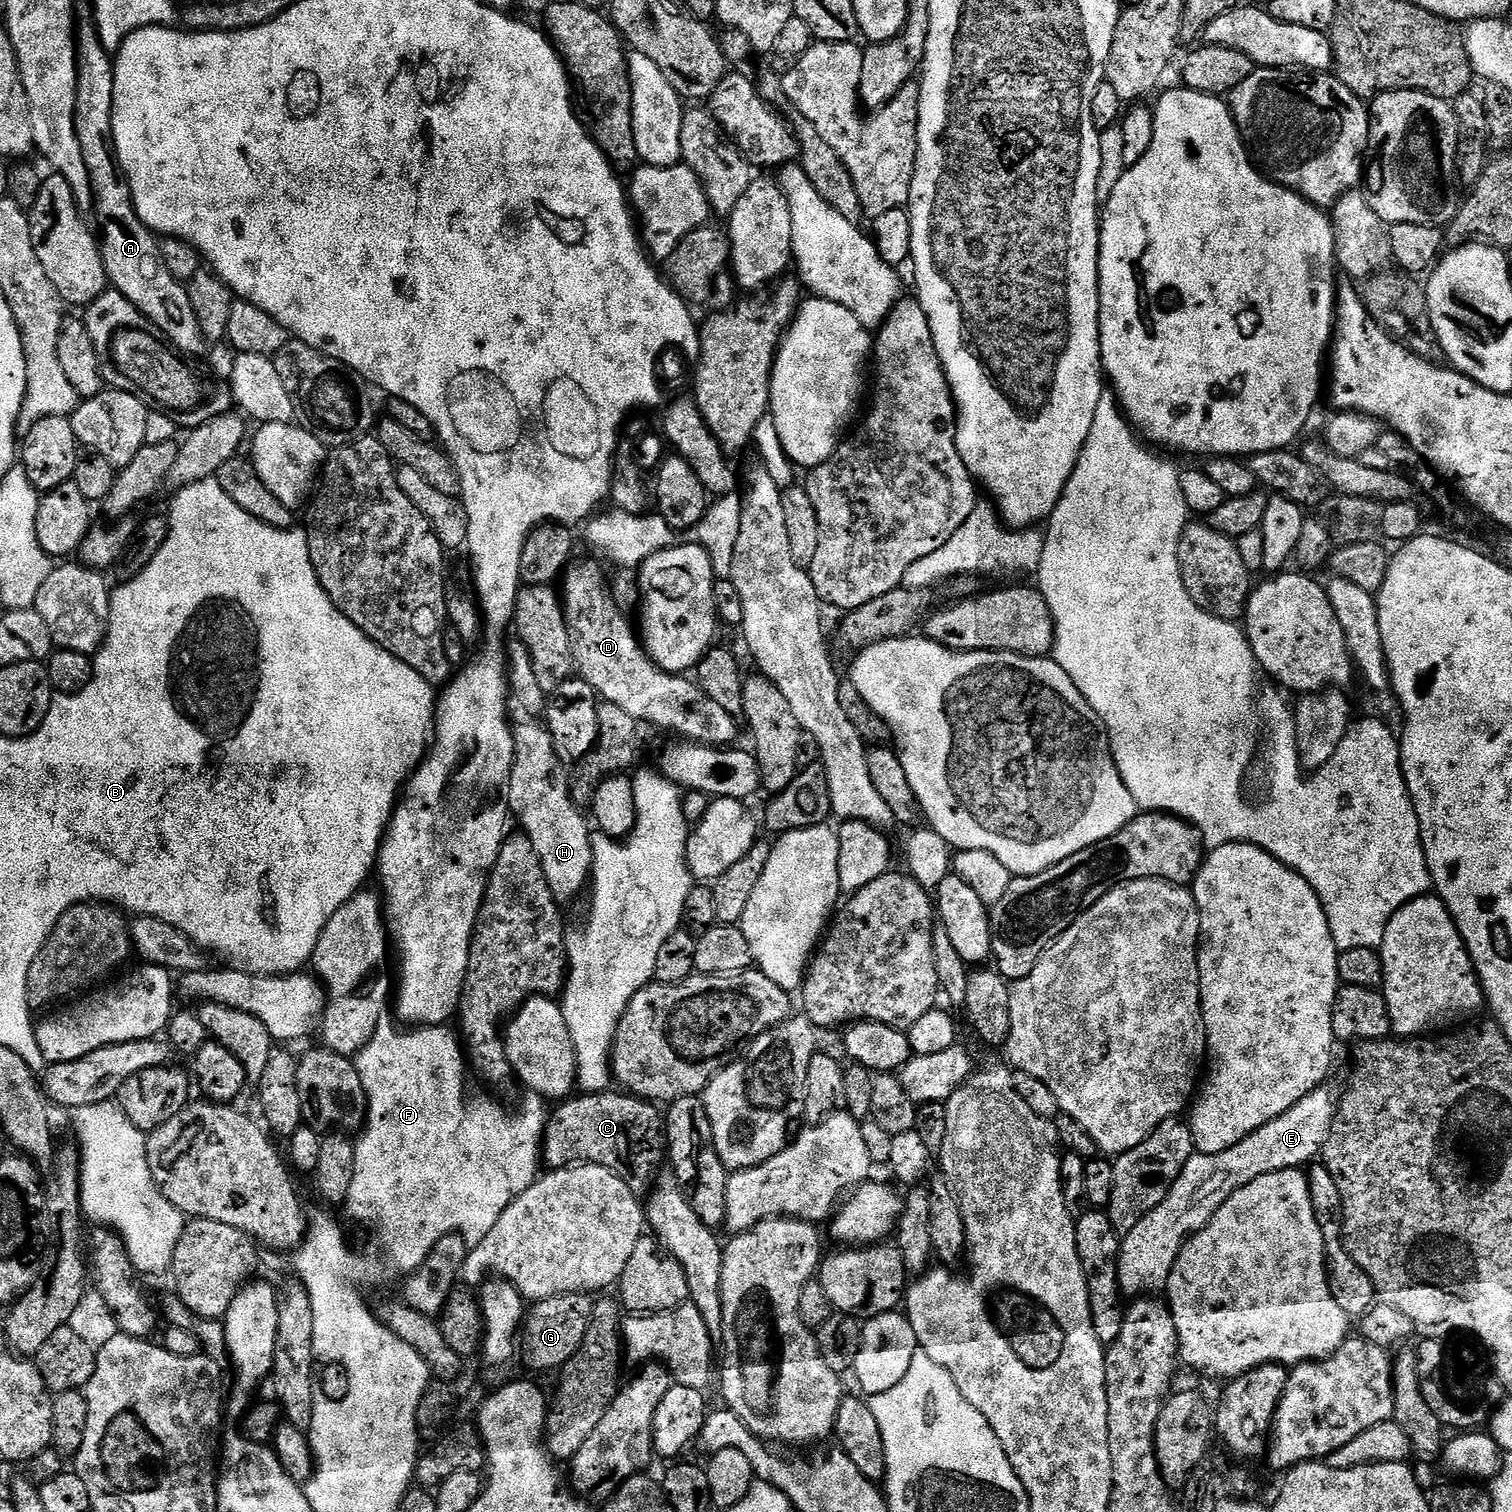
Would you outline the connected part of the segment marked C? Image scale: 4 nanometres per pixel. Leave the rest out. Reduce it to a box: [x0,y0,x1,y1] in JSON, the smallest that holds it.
[543,1090,668,1193]

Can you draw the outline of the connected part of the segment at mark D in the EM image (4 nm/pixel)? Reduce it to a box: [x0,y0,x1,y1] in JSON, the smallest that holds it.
[562,560,738,745]

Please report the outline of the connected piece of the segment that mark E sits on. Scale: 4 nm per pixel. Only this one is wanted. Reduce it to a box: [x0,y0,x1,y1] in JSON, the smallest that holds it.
[1118,1086,1337,1298]

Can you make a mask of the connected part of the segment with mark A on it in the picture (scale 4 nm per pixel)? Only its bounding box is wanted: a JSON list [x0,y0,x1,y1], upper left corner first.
[74,19,206,358]

